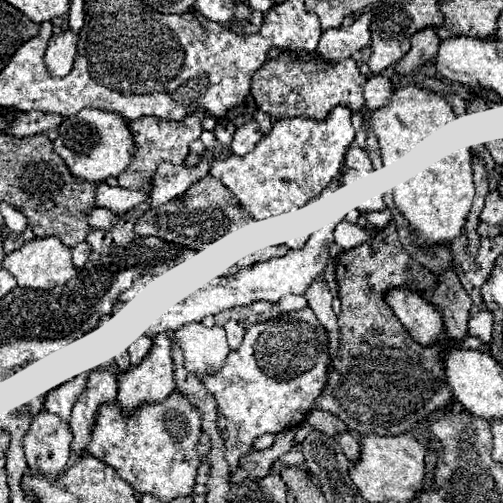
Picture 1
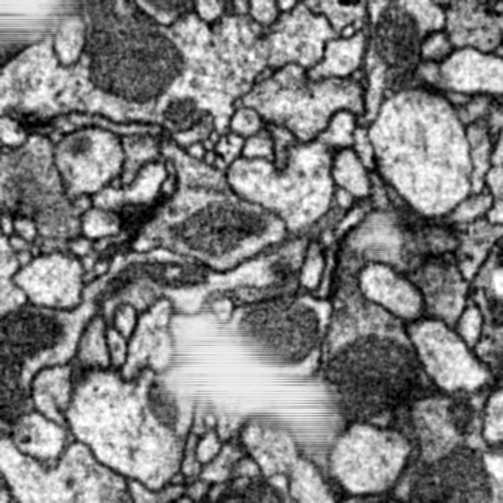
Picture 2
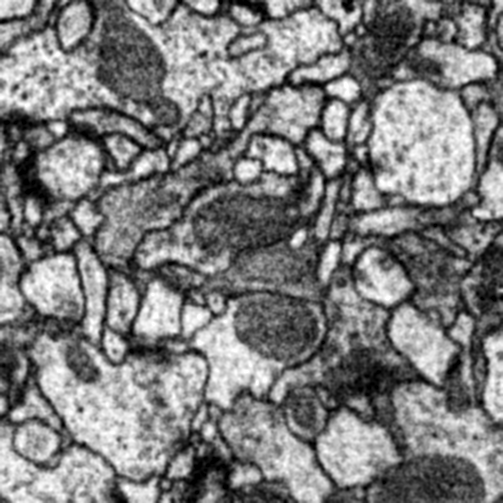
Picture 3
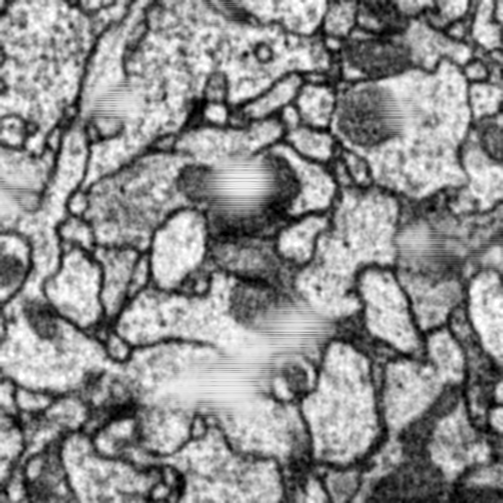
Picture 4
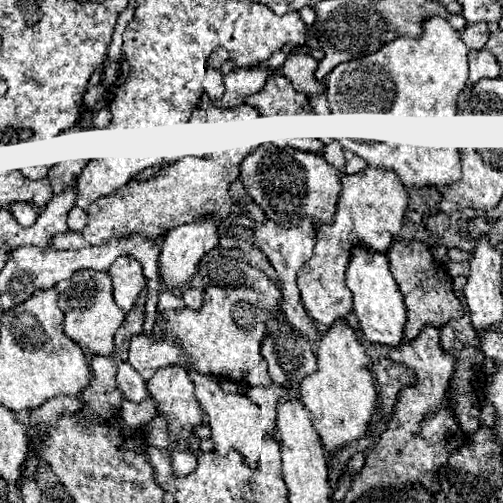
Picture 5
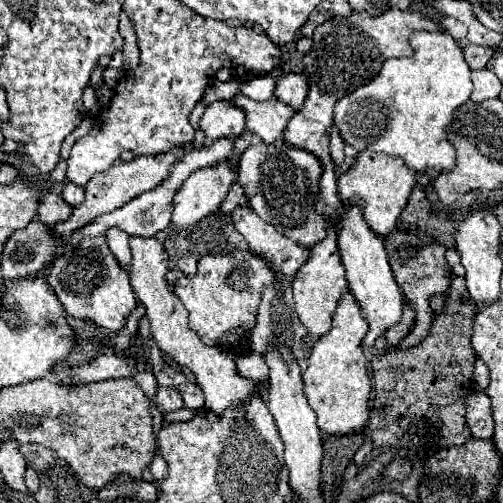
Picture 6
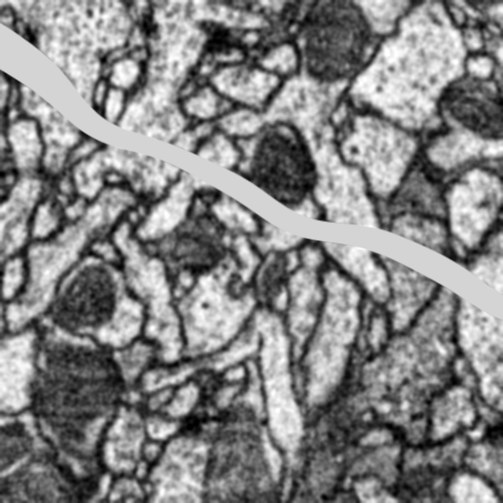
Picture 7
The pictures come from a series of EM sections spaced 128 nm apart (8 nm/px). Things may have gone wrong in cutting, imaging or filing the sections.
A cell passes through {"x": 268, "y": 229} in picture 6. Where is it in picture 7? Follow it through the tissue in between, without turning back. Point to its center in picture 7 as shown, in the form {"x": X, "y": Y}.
{"x": 228, "y": 210}

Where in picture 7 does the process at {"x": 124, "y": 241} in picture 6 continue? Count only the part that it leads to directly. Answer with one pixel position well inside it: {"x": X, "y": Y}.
{"x": 105, "y": 248}

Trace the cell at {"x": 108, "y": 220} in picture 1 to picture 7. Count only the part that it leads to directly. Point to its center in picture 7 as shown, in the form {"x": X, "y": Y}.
{"x": 76, "y": 209}

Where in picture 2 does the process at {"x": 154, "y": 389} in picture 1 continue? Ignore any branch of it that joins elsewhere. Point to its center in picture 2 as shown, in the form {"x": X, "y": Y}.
{"x": 152, "y": 346}

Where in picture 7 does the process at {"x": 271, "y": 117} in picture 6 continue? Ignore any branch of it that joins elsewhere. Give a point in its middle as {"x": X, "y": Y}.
{"x": 247, "y": 86}

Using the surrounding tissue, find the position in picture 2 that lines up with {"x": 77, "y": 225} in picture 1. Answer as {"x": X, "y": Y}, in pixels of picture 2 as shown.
{"x": 84, "y": 238}

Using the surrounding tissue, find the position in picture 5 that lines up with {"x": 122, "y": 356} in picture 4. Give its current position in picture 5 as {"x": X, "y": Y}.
{"x": 124, "y": 380}

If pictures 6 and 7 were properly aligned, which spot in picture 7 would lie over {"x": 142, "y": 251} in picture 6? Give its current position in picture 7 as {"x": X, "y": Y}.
{"x": 140, "y": 274}

